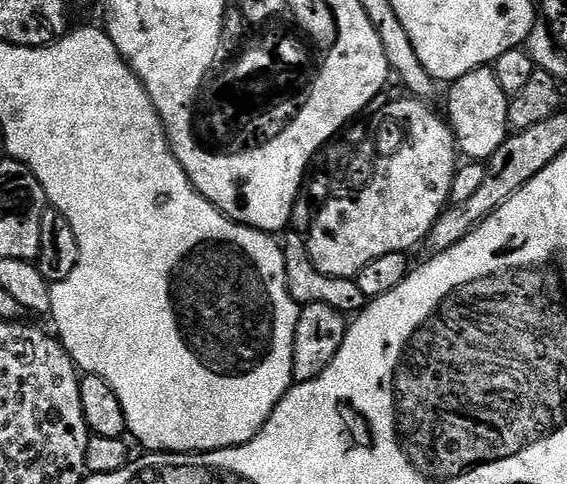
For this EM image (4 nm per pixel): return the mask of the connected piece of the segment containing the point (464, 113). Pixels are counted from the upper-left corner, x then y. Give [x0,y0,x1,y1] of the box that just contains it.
[444,68,511,163]

